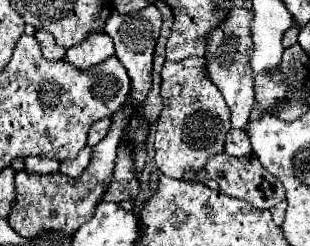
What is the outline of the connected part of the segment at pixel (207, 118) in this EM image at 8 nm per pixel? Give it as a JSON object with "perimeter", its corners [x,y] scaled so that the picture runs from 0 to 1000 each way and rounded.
{"perimeter":[[[603,232],[577,256],[532,248],[519,321],[526,451],[500,541],[500,663],[519,703],[552,728],[584,728],[603,679],[648,703],[687,622],[726,614],[726,549],[745,524],[739,435],[674,321],[668,248],[655,232]]]}

